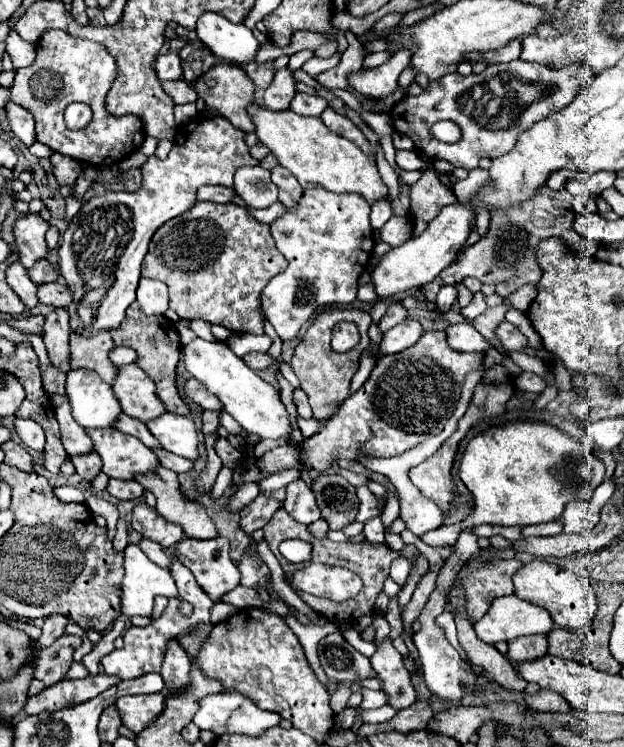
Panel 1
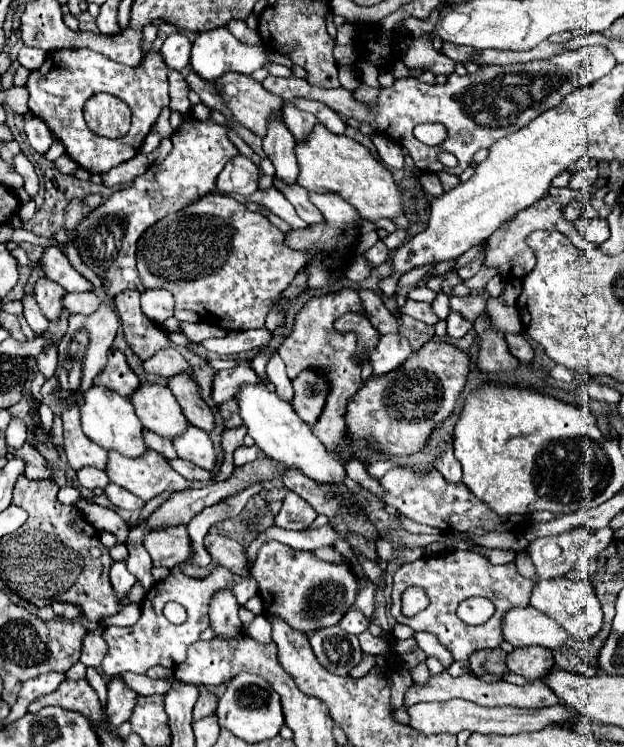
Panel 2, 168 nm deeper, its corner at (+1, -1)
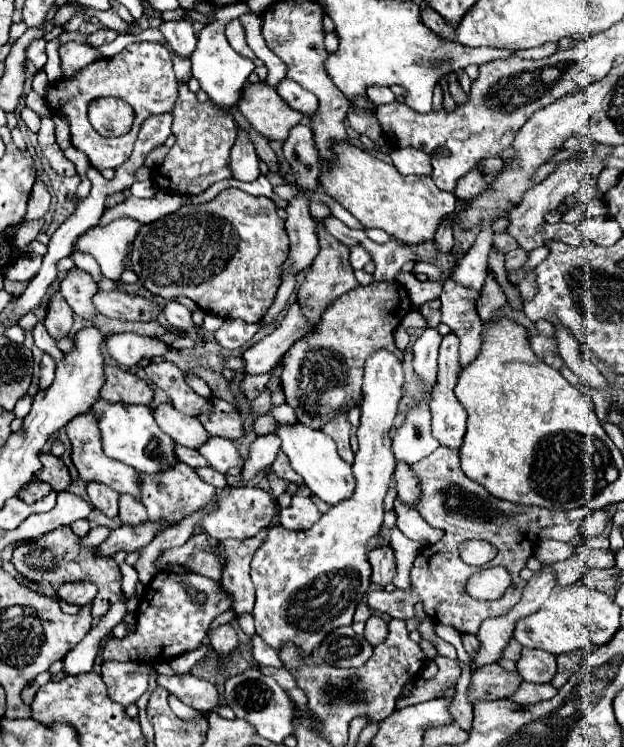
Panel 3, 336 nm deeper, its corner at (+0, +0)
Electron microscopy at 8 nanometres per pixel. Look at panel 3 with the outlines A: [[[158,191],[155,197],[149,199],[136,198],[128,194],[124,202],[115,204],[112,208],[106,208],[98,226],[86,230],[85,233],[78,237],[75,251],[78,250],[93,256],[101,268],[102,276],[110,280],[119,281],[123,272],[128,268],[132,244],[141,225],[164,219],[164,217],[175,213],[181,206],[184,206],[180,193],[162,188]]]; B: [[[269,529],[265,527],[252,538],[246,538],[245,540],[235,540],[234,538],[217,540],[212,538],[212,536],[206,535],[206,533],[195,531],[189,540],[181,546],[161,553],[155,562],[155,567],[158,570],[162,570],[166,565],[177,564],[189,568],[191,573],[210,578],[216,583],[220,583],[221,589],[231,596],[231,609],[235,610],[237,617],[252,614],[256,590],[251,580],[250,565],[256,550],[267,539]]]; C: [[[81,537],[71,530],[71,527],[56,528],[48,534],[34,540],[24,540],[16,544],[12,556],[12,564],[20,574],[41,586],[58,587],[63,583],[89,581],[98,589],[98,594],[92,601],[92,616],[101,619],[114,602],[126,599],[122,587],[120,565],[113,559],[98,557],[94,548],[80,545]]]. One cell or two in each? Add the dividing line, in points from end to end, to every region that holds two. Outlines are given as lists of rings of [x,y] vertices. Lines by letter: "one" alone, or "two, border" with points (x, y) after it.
A: two, border (142, 224), (134, 217), (124, 216), (116, 217), (104, 225), (98, 226)
B: two, border (220, 540), (225, 557), (220, 582)
C: one

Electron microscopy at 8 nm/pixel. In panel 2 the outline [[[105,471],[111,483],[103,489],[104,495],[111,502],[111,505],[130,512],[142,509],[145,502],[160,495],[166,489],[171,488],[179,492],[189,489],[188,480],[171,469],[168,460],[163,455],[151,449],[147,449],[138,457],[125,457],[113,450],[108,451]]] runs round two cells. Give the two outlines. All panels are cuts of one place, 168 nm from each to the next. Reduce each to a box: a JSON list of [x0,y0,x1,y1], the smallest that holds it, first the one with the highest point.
[[105,449,189,502],[104,483,145,511]]

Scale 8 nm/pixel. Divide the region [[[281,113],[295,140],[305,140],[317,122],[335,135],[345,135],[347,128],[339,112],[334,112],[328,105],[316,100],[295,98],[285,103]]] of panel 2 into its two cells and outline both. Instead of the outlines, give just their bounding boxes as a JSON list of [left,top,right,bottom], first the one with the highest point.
[[292,98,346,135],[281,102,318,140]]

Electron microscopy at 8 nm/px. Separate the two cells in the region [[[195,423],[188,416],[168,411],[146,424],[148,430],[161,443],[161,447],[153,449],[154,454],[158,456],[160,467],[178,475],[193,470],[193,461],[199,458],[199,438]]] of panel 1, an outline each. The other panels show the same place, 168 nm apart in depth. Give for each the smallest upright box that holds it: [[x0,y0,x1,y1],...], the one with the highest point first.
[[146,412,199,461],[153,447,194,475]]

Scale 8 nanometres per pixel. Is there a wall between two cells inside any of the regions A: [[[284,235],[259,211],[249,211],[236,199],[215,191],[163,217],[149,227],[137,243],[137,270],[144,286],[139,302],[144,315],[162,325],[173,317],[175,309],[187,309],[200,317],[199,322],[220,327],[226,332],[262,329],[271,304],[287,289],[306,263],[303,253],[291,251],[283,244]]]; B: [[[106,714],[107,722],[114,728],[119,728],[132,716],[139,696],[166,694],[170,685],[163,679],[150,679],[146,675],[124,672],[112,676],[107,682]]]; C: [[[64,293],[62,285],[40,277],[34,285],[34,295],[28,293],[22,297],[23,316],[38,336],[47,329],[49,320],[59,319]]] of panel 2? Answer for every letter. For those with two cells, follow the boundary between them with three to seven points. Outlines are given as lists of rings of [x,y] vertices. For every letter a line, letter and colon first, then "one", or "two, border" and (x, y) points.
A: two, border (144, 288), (164, 288), (173, 297), (175, 308)
B: two, border (119, 676), (127, 686), (139, 695)
C: two, border (34, 294), (39, 310), (48, 320)

